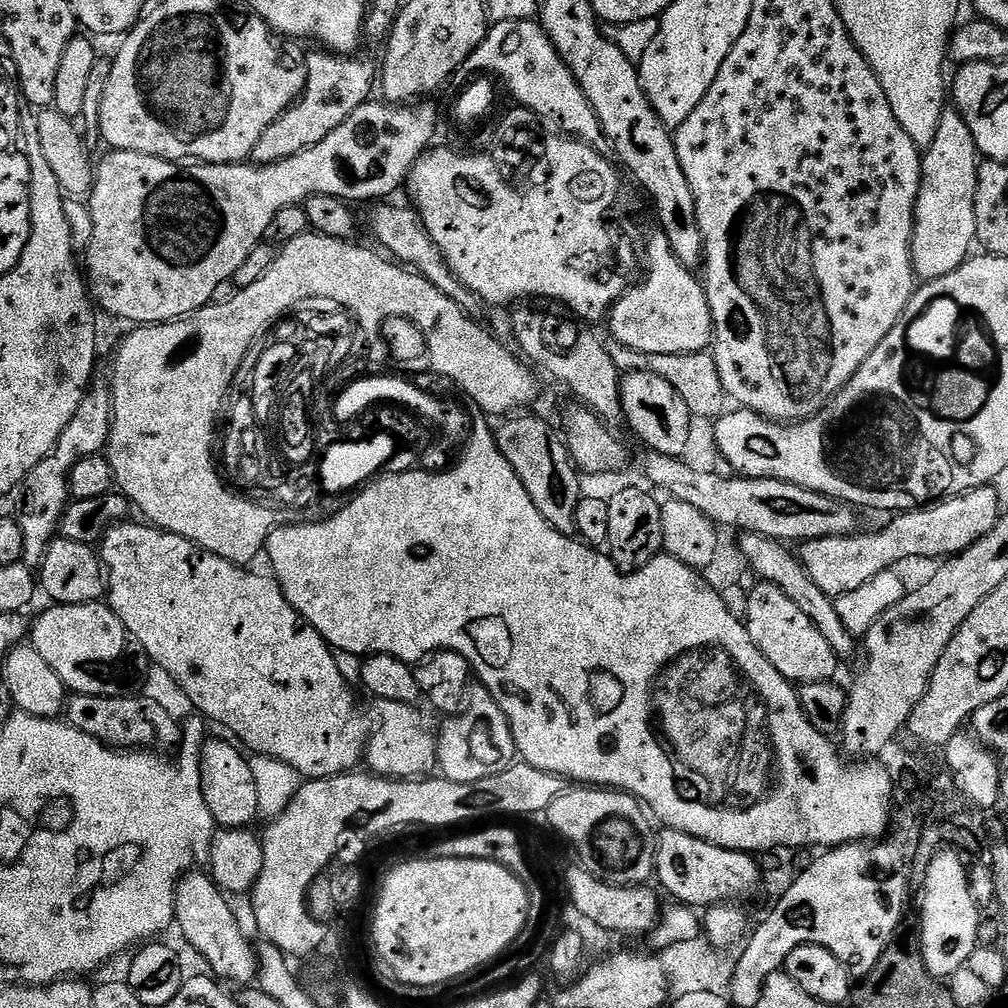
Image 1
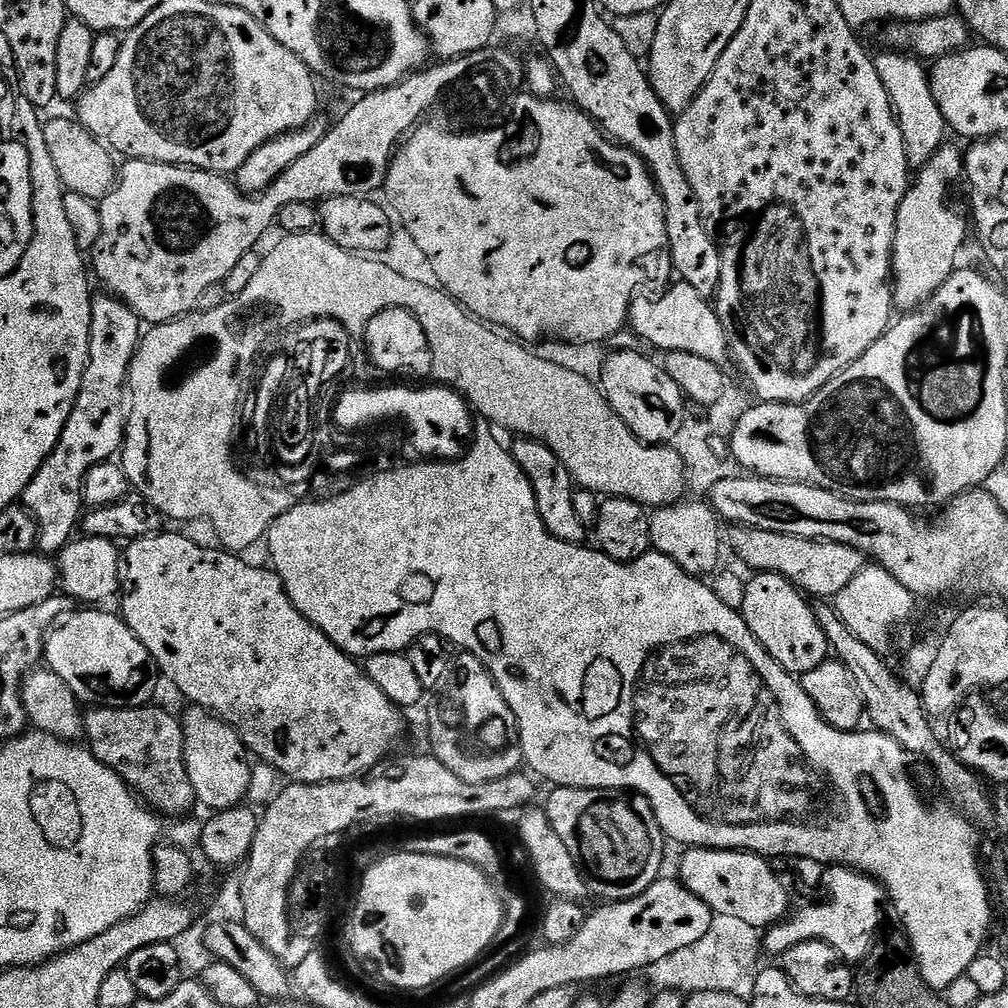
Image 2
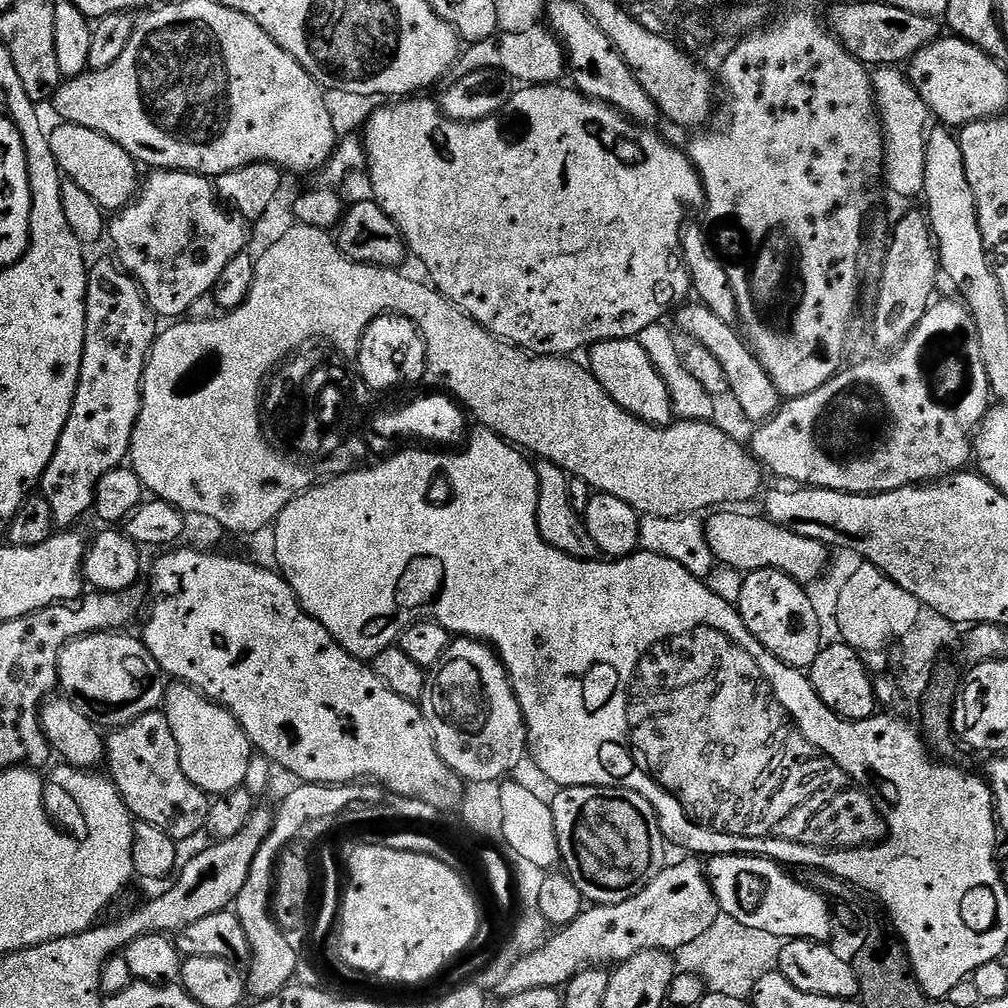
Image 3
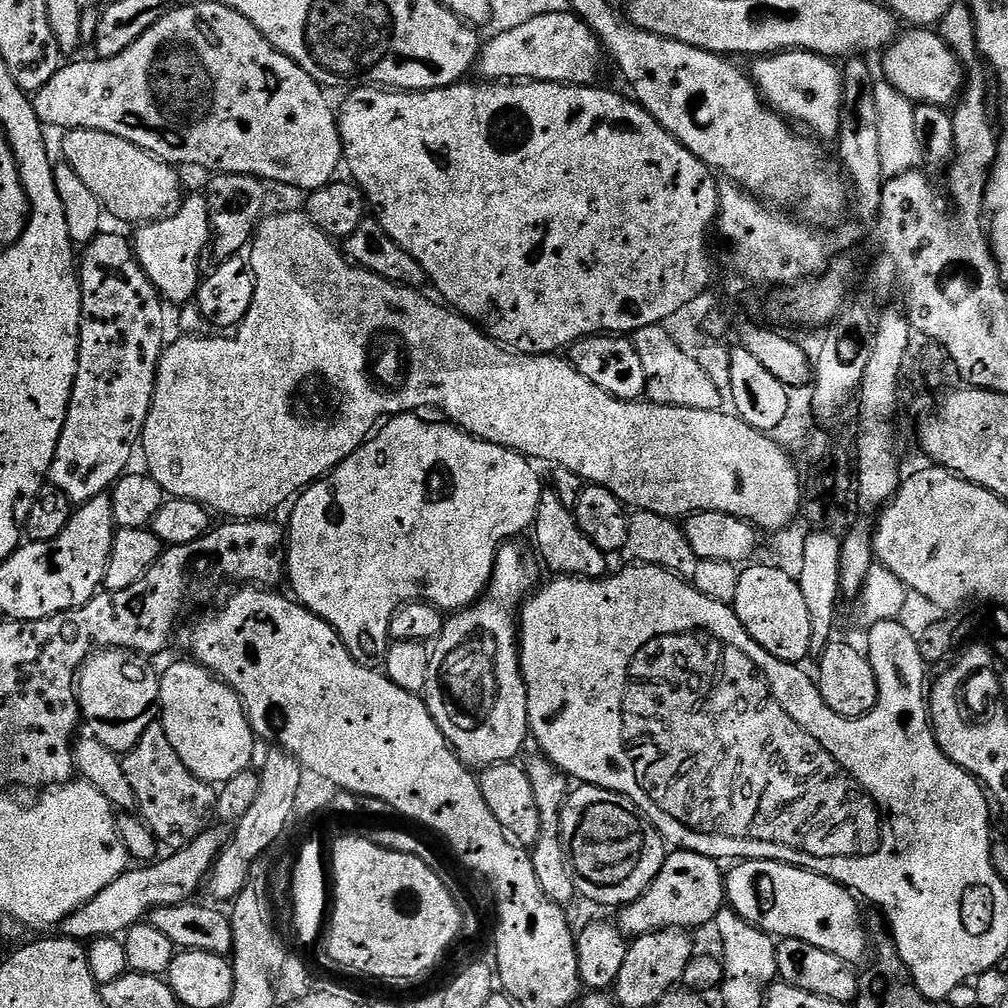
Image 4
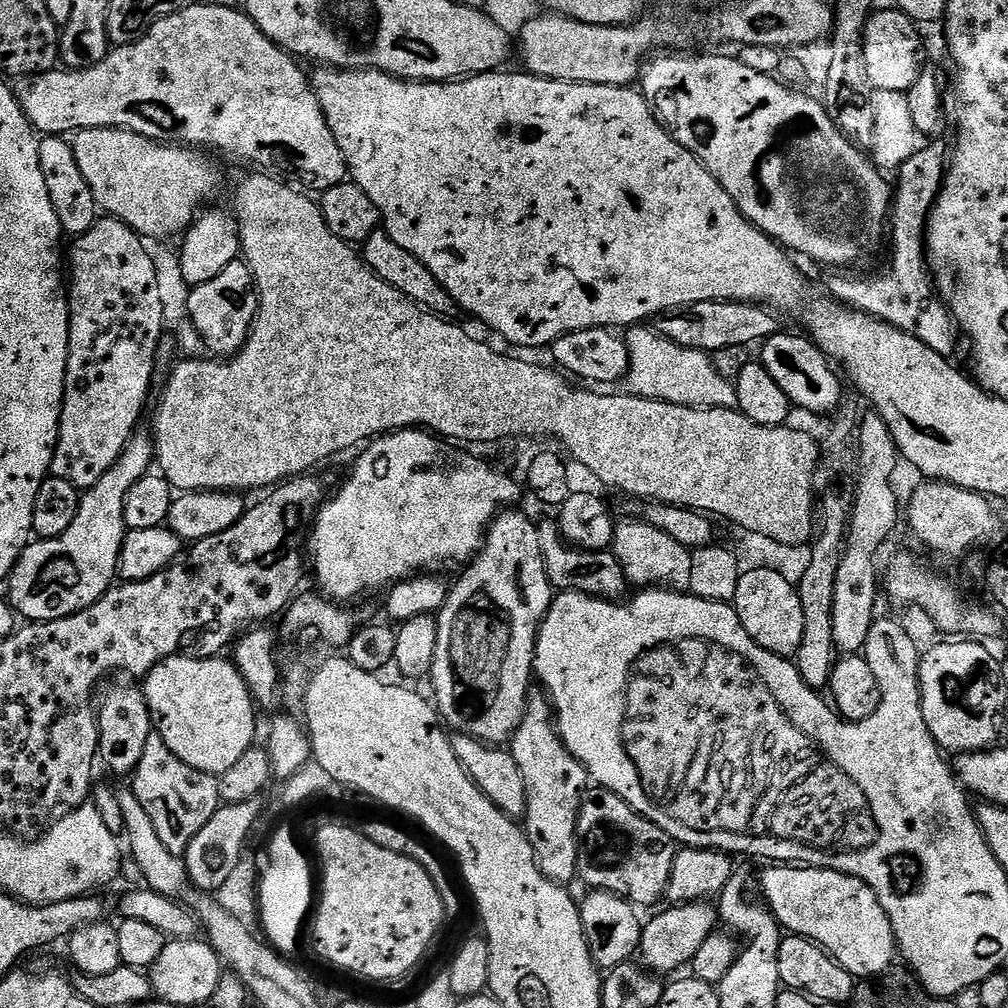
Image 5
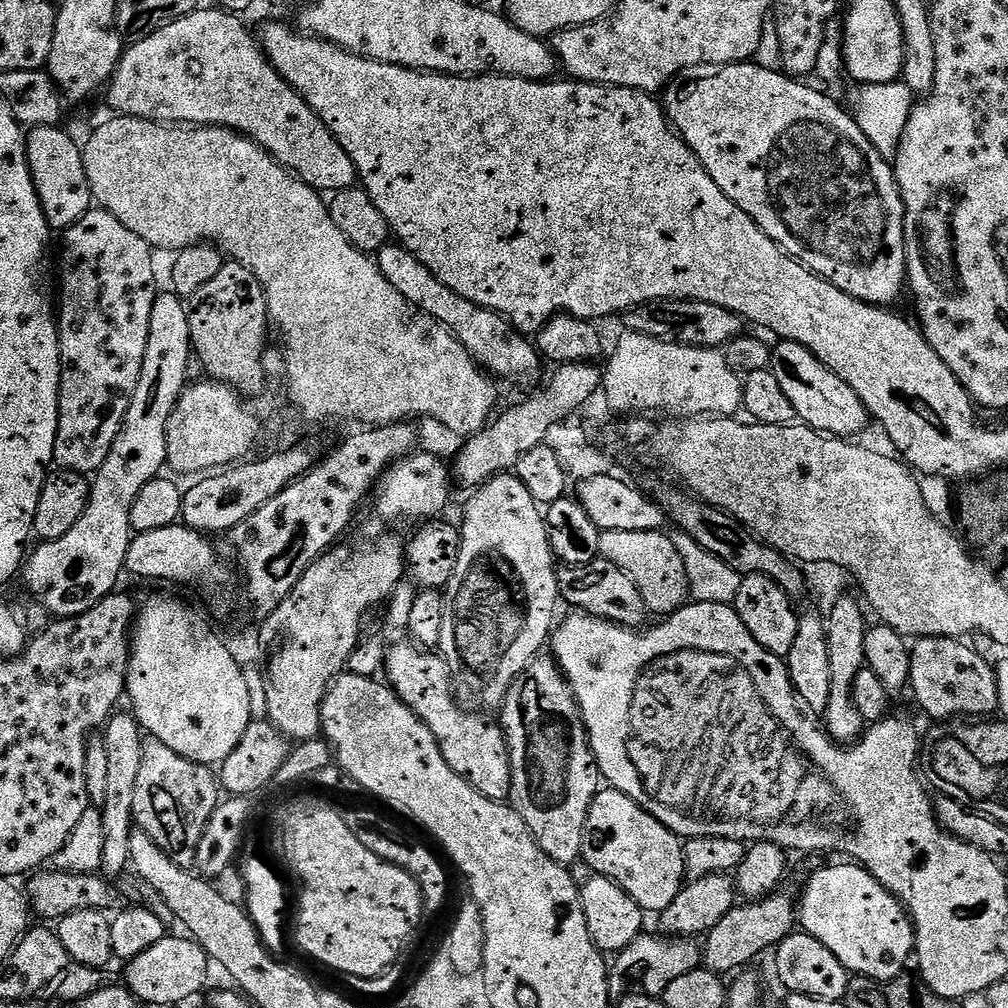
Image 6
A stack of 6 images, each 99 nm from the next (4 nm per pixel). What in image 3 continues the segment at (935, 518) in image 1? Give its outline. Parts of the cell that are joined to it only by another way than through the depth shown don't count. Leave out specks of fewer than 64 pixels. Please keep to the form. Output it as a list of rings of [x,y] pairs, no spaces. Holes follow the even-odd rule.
[[[716,510],[709,515],[712,517],[704,520],[706,542],[710,542],[717,565],[745,574],[769,568],[785,572],[800,584],[812,586],[828,564],[829,545],[802,534],[794,534],[763,515],[751,516],[744,511],[748,510]]]

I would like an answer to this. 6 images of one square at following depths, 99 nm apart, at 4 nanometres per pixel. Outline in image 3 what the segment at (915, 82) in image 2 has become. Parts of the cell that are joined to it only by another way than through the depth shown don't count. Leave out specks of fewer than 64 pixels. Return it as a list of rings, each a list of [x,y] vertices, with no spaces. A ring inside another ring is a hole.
[[[877,67],[871,73],[871,78],[876,111],[884,133],[883,183],[888,183],[889,190],[896,196],[919,197],[926,182],[925,138],[930,127],[930,113],[926,102],[922,102],[918,90],[899,67]]]

